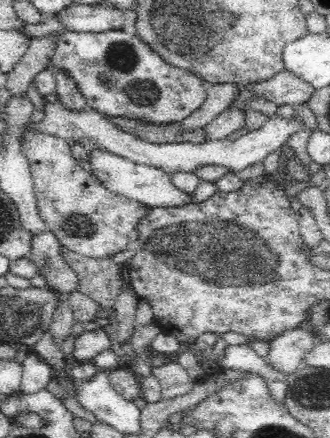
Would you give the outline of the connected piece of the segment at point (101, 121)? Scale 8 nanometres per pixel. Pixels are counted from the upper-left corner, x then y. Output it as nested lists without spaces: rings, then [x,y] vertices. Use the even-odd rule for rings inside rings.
[[[45,101],[45,103],[42,121],[38,123],[30,121],[26,131],[43,132],[44,134],[63,139],[72,138],[74,142],[80,142],[82,145],[108,151],[122,158],[130,159],[132,162],[165,170],[170,174],[176,171],[193,172],[195,168],[208,165],[225,166],[232,171],[244,170],[244,168],[264,160],[268,154],[278,150],[292,134],[307,128],[300,117],[286,119],[274,113],[269,116],[268,122],[265,122],[258,130],[247,132],[233,141],[226,138],[204,141],[200,144],[192,142],[152,144],[136,138],[129,132],[120,130],[115,124],[108,122],[106,117],[94,108],[85,107],[82,110],[78,110],[78,112],[74,112],[64,108],[59,101],[54,103]]]

